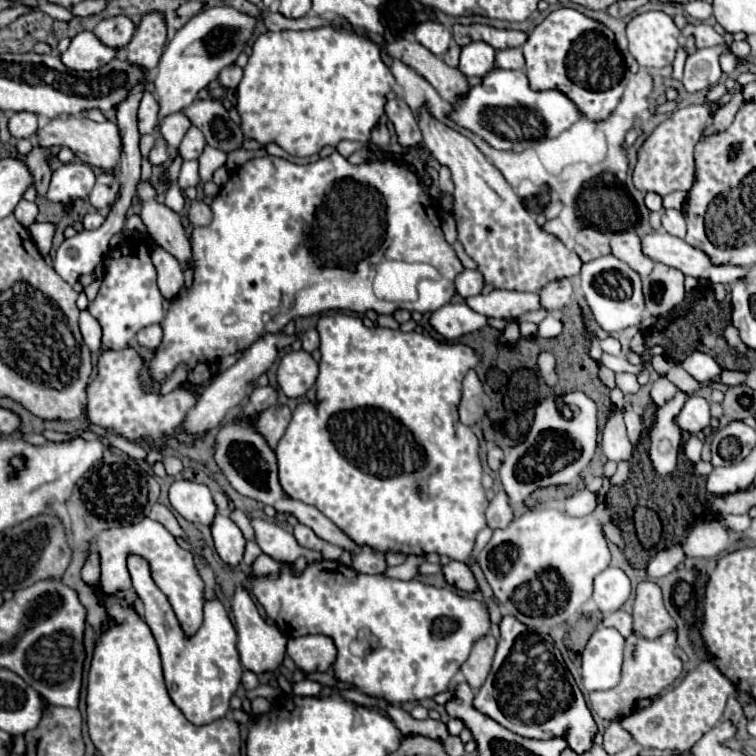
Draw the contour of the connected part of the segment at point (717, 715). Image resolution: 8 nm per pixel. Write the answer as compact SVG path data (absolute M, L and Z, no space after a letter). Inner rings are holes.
M703 661L699 669L691 671L675 689L663 693L651 703L651 707L621 719L621 725L629 731L633 741L645 749L687 751L719 723L731 691L735 691L735 685L731 685L731 681L711 661Z

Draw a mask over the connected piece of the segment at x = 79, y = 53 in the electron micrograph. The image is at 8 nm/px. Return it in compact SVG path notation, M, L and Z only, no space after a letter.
M81 31L71 39L69 49L61 55L61 61L75 71L95 71L109 63L115 55L117 51L105 47L93 33Z

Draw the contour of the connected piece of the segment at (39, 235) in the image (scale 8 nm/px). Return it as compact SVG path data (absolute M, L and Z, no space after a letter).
M33 223L27 227L29 235L33 237L39 253L43 257L47 257L49 249L51 249L51 239L53 239L53 233L55 233L55 227L51 223Z

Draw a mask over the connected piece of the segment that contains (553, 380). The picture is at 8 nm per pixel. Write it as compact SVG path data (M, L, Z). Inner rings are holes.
M547 351L539 353L537 367L539 367L539 375L545 381L545 385L555 387L557 385L557 371L555 371L555 357L553 357L553 353L547 353Z

